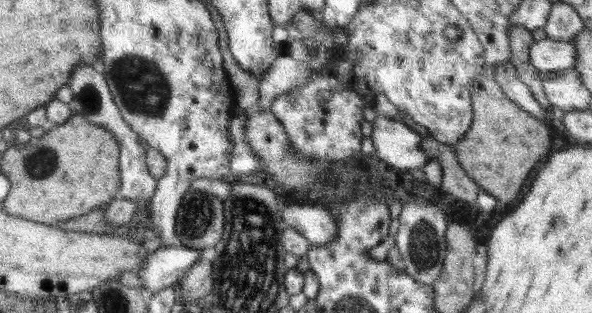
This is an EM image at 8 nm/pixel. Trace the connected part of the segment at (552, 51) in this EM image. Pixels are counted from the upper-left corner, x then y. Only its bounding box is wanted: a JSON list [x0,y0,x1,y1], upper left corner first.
[530,38,576,76]

